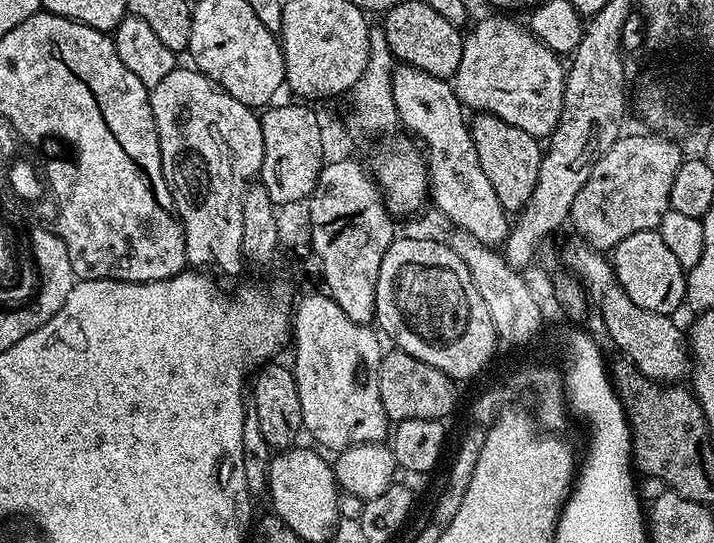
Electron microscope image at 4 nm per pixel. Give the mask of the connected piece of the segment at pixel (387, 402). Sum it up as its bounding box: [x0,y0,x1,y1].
[378,350,457,422]

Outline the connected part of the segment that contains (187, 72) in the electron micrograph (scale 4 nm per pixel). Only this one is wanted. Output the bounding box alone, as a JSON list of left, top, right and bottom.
[150,67,264,276]

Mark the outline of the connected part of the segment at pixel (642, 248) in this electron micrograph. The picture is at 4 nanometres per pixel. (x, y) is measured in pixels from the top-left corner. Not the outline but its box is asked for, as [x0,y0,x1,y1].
[610,231,686,316]

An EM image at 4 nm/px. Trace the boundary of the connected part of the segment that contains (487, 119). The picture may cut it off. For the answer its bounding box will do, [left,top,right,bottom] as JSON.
[470,112,541,214]

